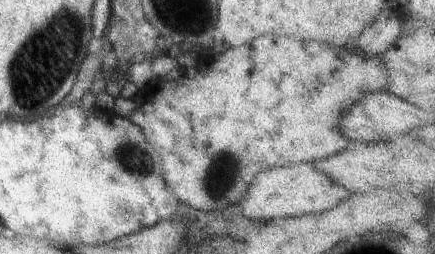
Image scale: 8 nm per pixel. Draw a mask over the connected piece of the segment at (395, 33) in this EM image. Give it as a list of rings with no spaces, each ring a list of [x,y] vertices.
[[[379,16],[377,22],[367,26],[355,40],[355,46],[367,54],[381,54],[393,46],[403,34],[403,22],[399,16]]]

